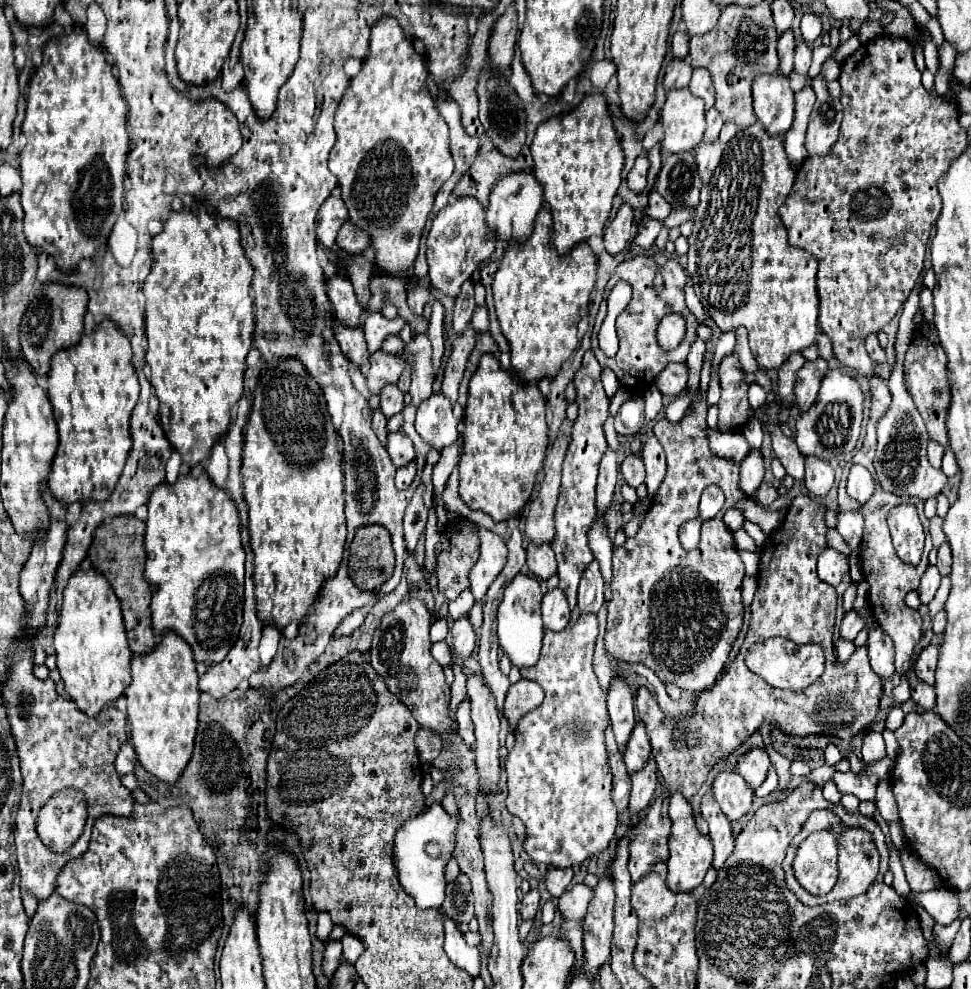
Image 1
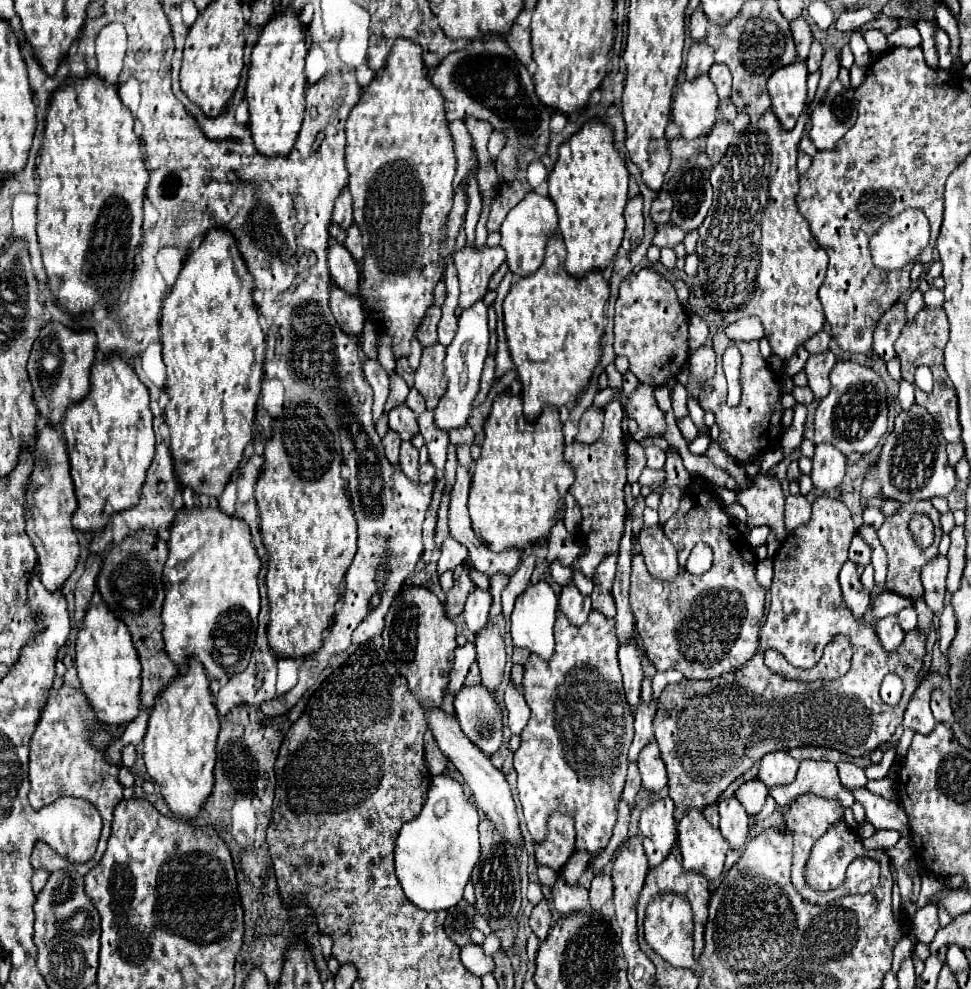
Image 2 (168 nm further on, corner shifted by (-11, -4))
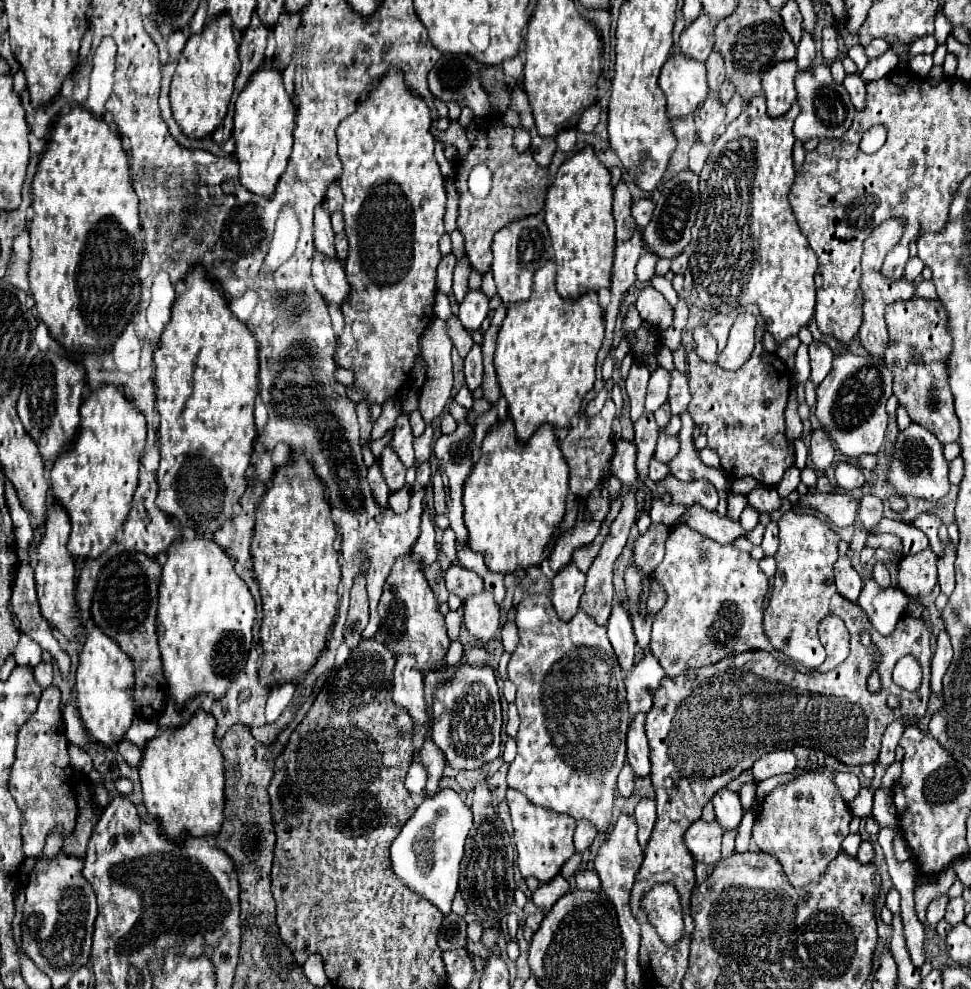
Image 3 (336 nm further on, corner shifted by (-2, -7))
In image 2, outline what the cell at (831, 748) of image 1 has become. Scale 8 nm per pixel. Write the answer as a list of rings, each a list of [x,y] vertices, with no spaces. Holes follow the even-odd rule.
[[[887,748],[885,756],[883,756],[883,760],[879,764],[869,764],[865,768],[867,778],[885,778],[889,774],[889,768],[891,768],[893,760],[895,760],[895,754],[897,754],[897,748]]]

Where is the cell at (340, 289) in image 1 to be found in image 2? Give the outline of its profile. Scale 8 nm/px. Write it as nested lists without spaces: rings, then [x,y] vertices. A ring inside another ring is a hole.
[[[331,240],[329,246],[329,270],[337,288],[345,290],[347,294],[359,296],[359,266],[355,260],[351,260],[351,254],[335,240]]]

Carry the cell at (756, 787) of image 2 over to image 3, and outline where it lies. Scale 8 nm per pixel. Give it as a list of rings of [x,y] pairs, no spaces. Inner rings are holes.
[[[746,783],[740,789],[740,801],[744,809],[750,809],[754,805],[754,783]]]

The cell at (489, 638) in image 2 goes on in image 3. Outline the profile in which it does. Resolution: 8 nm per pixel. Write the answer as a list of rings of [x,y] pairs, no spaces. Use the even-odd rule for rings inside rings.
[[[490,591],[476,593],[464,601],[464,623],[472,637],[488,645],[500,627],[500,607]]]

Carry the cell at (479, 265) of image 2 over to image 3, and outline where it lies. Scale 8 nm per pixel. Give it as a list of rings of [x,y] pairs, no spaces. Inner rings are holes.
[[[468,291],[464,303],[460,305],[460,315],[458,319],[462,321],[466,331],[478,331],[488,315],[488,299],[482,291]]]

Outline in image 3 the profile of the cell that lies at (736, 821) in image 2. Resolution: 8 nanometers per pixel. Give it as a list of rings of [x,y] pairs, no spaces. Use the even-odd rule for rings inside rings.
[[[722,787],[714,797],[712,797],[712,803],[714,803],[714,811],[716,811],[716,821],[722,823],[722,827],[726,831],[734,829],[740,825],[740,819],[742,819],[742,803],[740,803],[740,797],[736,791],[730,791],[728,787]]]

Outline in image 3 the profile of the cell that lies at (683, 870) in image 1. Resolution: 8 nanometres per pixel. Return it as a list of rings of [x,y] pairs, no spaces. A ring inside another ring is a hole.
[[[696,821],[688,827],[686,831],[686,847],[694,855],[696,861],[714,865],[720,861],[720,843],[722,843],[722,833],[724,829],[720,827],[718,821],[706,823],[706,821]]]

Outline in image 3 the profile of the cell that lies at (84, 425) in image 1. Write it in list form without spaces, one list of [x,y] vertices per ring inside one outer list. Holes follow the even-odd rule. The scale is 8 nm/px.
[[[118,387],[94,391],[80,409],[80,429],[74,449],[64,451],[50,471],[52,501],[70,517],[72,533],[68,553],[72,557],[98,559],[114,543],[138,487],[140,457],[146,443],[146,421],[136,405]]]

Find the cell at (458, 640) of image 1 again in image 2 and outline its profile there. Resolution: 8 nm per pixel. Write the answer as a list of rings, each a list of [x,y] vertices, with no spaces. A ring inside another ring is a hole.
[[[477,588],[467,598],[467,604],[465,604],[465,610],[463,610],[463,616],[465,616],[469,632],[479,634],[487,626],[487,622],[489,622],[489,616],[487,616],[489,608],[491,608],[491,594]]]

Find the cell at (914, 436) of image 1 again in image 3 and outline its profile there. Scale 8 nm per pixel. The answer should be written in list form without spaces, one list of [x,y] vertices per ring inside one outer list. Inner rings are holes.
[[[912,423],[906,431],[898,433],[894,445],[892,461],[888,467],[888,483],[896,489],[898,495],[914,495],[928,501],[938,501],[948,495],[948,461],[942,455],[942,443],[922,425]]]

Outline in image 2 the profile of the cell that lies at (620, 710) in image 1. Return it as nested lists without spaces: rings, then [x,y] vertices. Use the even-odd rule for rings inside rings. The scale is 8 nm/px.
[[[637,644],[619,646],[619,666],[621,666],[621,674],[623,674],[625,698],[633,712],[637,710],[637,706],[641,702],[641,680],[643,680],[641,656],[643,656],[643,650]]]

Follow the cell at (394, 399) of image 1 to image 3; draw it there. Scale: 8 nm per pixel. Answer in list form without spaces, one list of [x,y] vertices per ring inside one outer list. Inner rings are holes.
[[[400,415],[396,421],[396,429],[390,441],[390,447],[396,451],[396,455],[400,457],[400,461],[404,463],[404,467],[414,467],[414,435],[408,423],[406,415]]]

